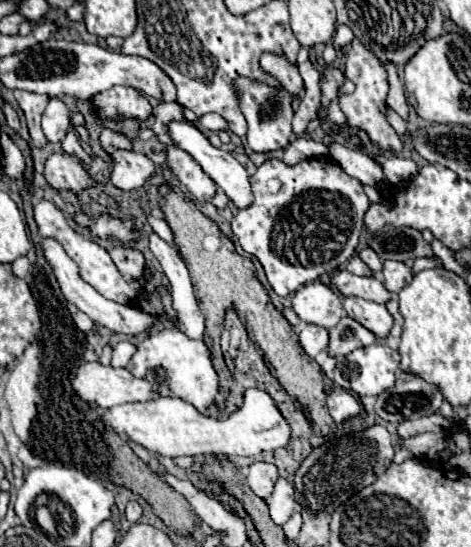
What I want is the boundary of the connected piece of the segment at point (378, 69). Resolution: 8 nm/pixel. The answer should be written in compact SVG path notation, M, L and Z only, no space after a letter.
M353 39L350 46L351 51L346 53L344 73L349 80L354 82L355 91L351 95L341 97L341 111L347 117L347 129L361 129L369 135L371 143L375 143L379 149L401 153L403 151L401 139L399 135L395 135L395 129L387 121L387 101L385 101L387 91L389 91L387 73L381 61L377 59L377 55L373 55L373 51L369 51L359 39Z

